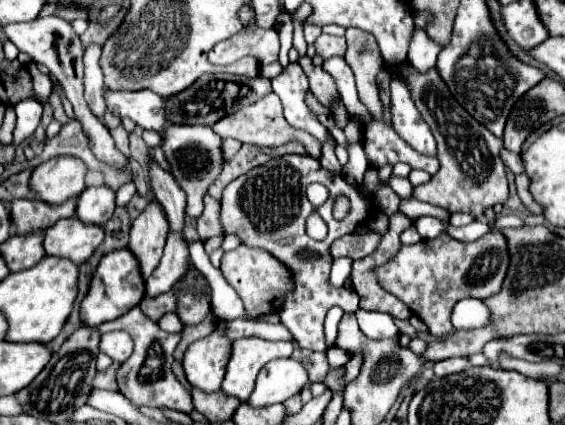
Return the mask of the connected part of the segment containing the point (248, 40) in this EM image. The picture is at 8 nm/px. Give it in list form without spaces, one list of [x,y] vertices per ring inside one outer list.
[[[257,23],[247,25],[231,39],[219,41],[209,51],[209,61],[213,65],[229,65],[247,55],[255,57],[261,65],[275,63],[279,59],[279,31],[275,27],[259,27]]]

